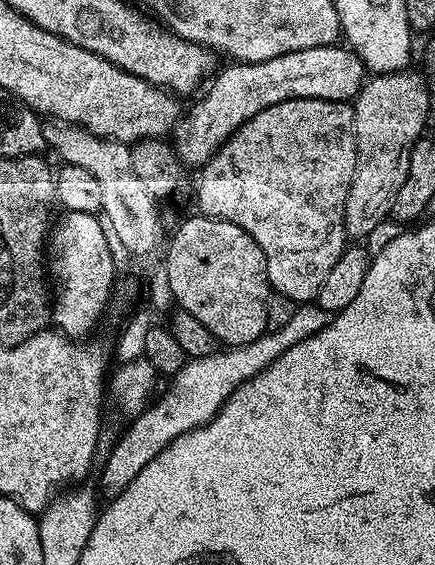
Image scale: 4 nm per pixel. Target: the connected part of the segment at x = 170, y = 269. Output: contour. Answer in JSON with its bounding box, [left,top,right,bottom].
[162,216,270,347]

